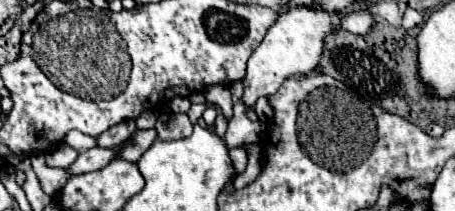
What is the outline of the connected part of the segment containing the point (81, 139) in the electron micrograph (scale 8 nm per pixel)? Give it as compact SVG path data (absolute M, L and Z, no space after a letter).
M73 130L73 132L69 132L69 136L65 136L65 144L73 146L77 150L91 150L91 148L97 146L97 140L93 136L87 136L83 132Z

